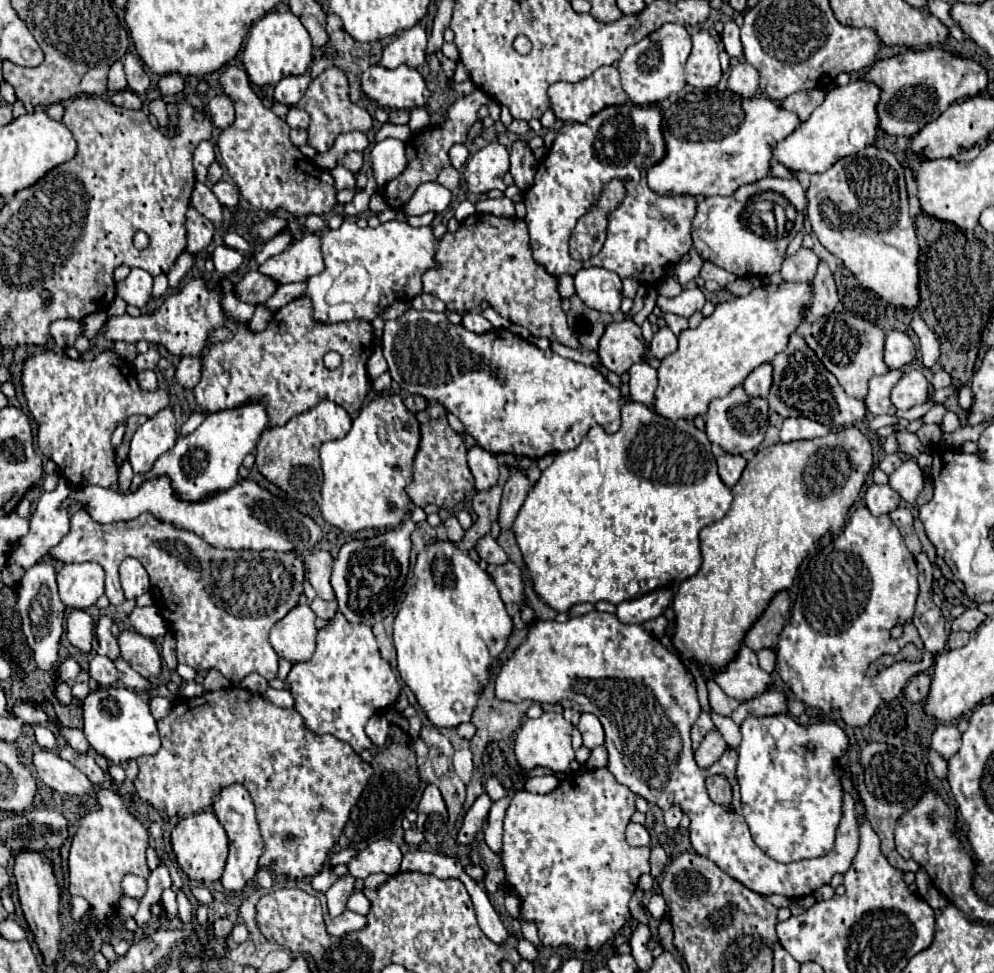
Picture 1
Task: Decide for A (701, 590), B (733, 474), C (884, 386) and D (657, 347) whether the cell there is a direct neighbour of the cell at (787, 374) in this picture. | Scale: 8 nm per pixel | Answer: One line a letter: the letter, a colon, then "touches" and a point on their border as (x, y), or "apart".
A: touches (843, 426)
B: apart
C: touches (866, 409)
D: apart

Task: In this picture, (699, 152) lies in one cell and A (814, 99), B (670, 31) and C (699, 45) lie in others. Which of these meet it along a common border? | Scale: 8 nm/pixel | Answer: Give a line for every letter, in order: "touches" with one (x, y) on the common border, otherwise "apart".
A: touches (791, 112)
B: touches (669, 97)
C: touches (704, 88)

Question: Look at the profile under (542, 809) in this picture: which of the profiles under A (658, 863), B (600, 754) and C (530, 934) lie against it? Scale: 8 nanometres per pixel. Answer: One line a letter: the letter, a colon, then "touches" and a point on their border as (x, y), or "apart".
A: touches (649, 860)
B: touches (594, 768)
C: touches (537, 929)

